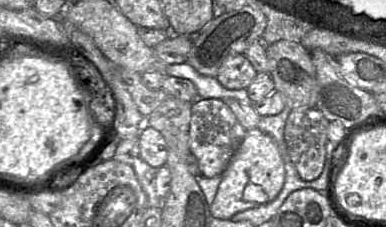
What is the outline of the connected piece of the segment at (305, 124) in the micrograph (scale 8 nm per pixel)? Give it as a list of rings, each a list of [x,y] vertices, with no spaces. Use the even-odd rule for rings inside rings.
[[[297,108],[288,115],[284,127],[287,155],[304,181],[318,178],[326,161],[330,121],[314,108]]]

